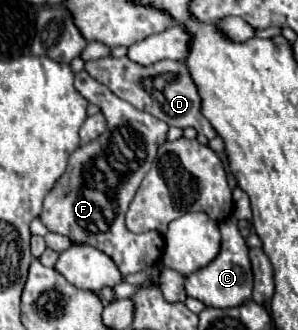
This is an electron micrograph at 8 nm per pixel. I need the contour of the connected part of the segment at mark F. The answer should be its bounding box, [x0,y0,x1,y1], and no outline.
[40,69,168,275]

